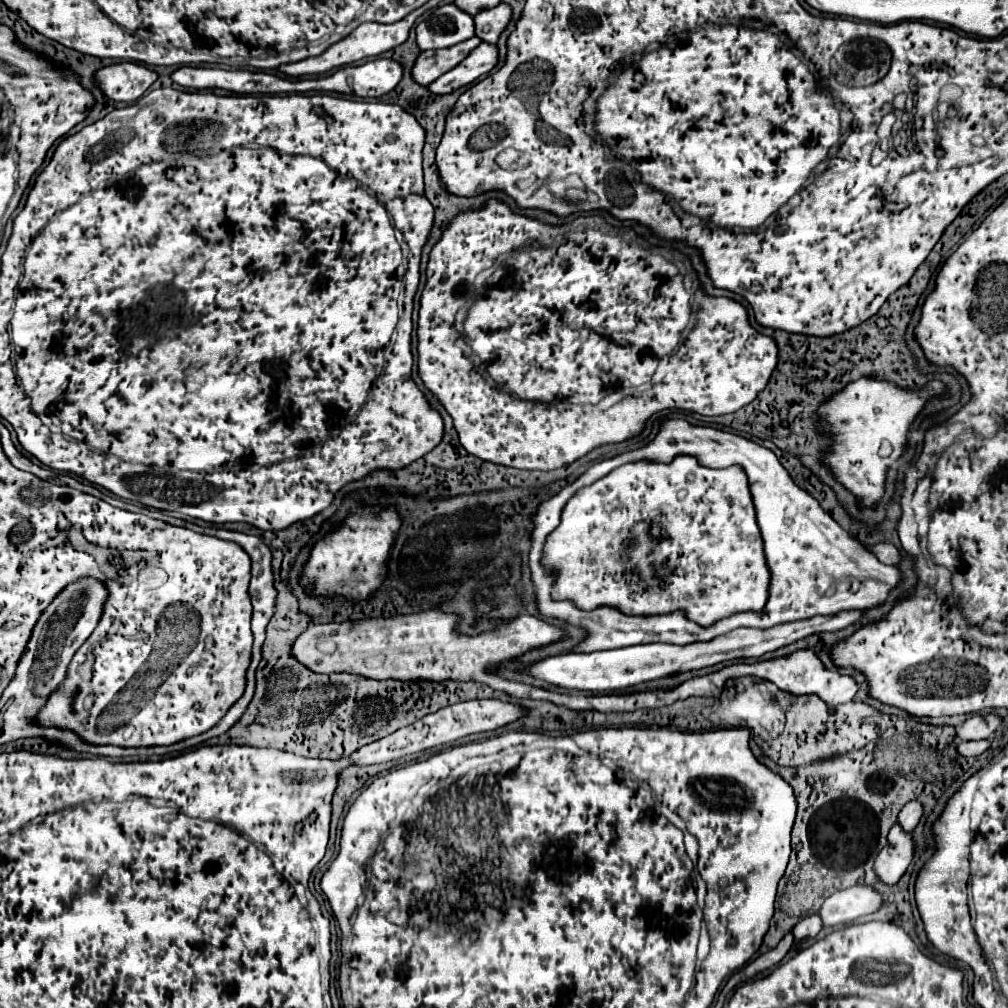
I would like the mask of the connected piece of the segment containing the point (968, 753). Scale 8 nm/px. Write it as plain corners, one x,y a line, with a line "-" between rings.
958,741
956,743
956,753
962,755
962,757
976,757
976,755
982,755
986,749
988,749
990,741

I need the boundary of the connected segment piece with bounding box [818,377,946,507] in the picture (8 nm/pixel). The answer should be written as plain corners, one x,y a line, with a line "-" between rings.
862,377
848,383
840,393
830,397
820,407
820,431
832,433
832,453
826,455
826,465
832,467
836,479
848,487
864,505
872,507
884,493
886,469
894,463
906,445
906,431
930,397
940,397
946,387
940,381
928,383
924,389
900,389
888,381

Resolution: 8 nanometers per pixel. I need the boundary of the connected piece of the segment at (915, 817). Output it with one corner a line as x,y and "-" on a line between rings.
910,801
910,803
898,813
896,823
898,823
902,829
912,831
912,829
918,825
920,817
922,817
922,805
920,805
918,801

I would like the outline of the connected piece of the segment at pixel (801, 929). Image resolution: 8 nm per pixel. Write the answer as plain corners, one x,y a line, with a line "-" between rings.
810,915
810,917
804,917
802,921
798,921
798,925
792,929
792,935
796,941
802,941
806,937
816,937
822,929
822,921
818,915

